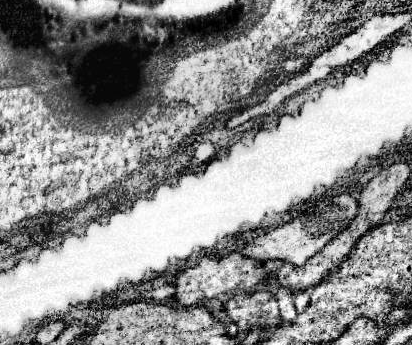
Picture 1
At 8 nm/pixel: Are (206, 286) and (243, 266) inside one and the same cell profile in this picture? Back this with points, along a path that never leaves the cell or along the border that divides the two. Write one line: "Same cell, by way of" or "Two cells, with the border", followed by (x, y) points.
Same cell, by way of (222, 269)

